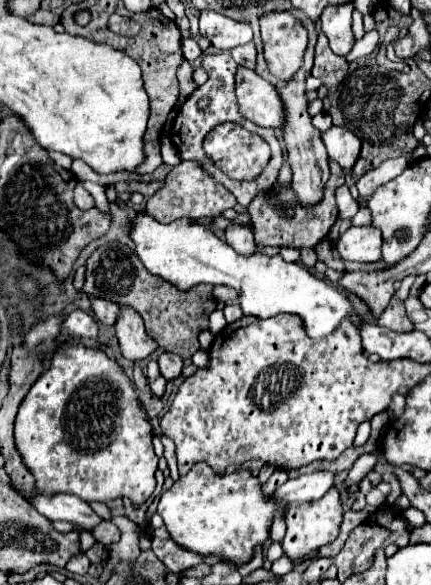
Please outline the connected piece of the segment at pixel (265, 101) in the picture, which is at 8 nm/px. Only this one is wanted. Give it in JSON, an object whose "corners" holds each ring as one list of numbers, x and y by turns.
{"corners":[[239,68,235,84,239,112,263,128,281,130,285,124,285,104,277,96,277,88,257,76,255,70]]}

